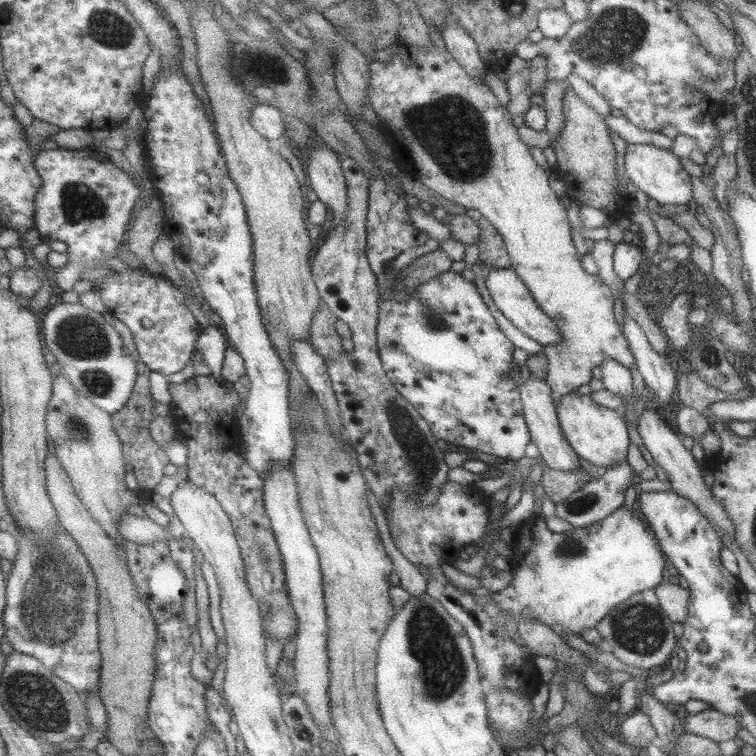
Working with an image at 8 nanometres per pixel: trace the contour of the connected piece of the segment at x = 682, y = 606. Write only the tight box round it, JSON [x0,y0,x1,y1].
[653,580,688,622]

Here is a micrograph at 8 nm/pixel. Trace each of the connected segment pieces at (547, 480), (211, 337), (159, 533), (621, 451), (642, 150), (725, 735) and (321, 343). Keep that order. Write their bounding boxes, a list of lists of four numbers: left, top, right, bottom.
[[539,465,591,504],[198,324,227,382],[119,513,168,544],[556,391,630,470],[624,144,692,208],[682,708,743,744],[310,300,343,358]]

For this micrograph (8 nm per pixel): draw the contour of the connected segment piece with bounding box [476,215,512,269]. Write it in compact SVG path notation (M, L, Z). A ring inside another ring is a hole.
M481 215L476 223L479 227L479 236L476 245L479 248L478 260L485 264L485 267L510 268L508 254L501 235L493 228L493 225Z

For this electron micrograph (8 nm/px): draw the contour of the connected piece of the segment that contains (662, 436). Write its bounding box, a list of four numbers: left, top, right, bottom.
[636,407,737,543]

